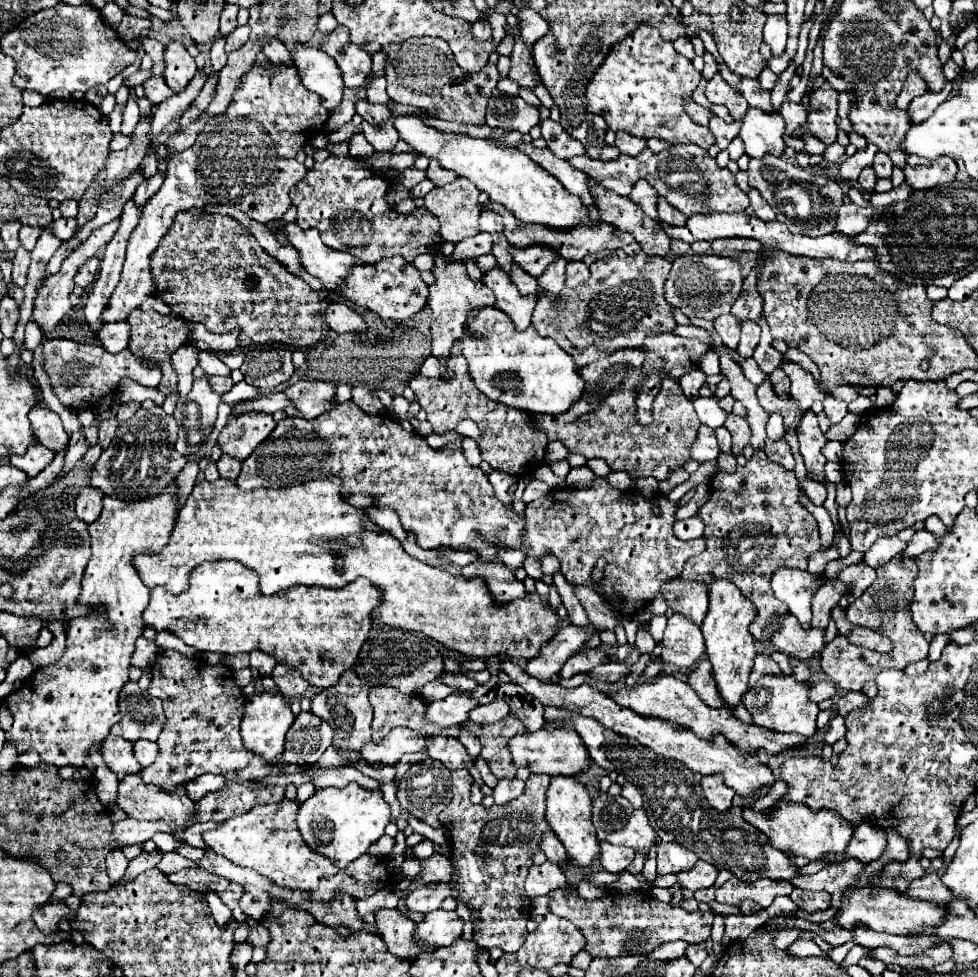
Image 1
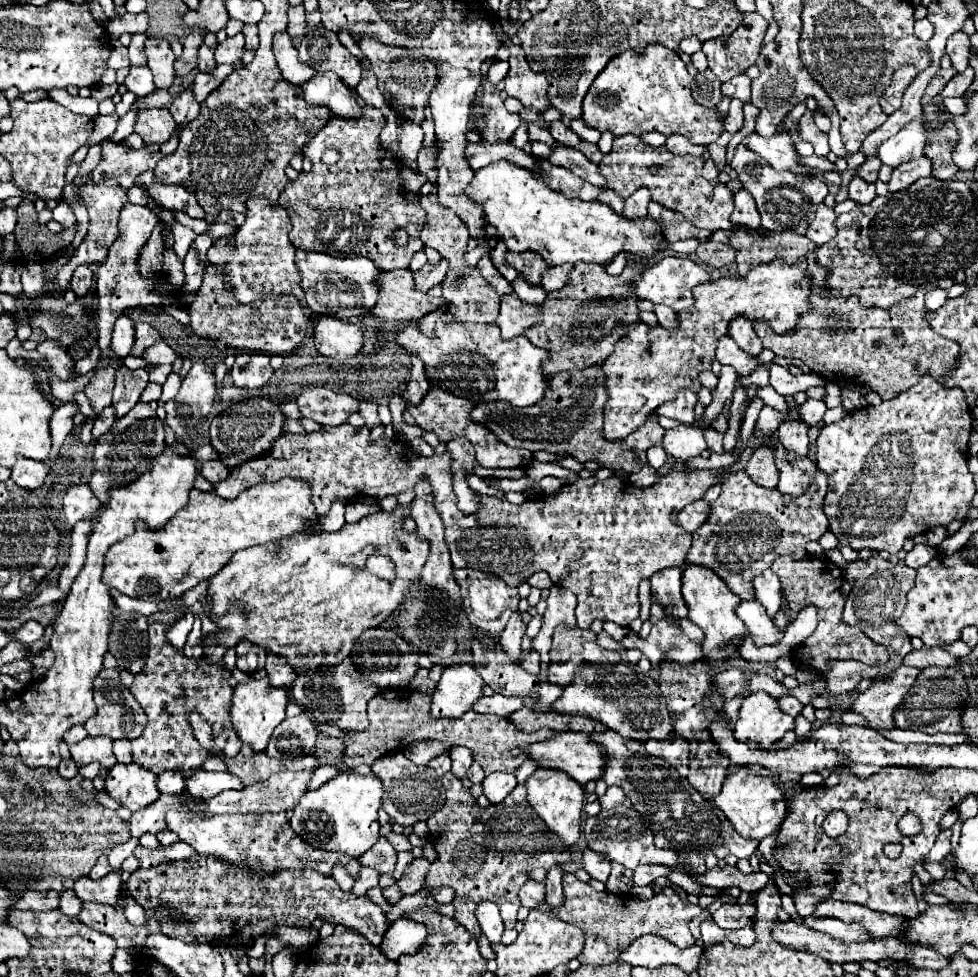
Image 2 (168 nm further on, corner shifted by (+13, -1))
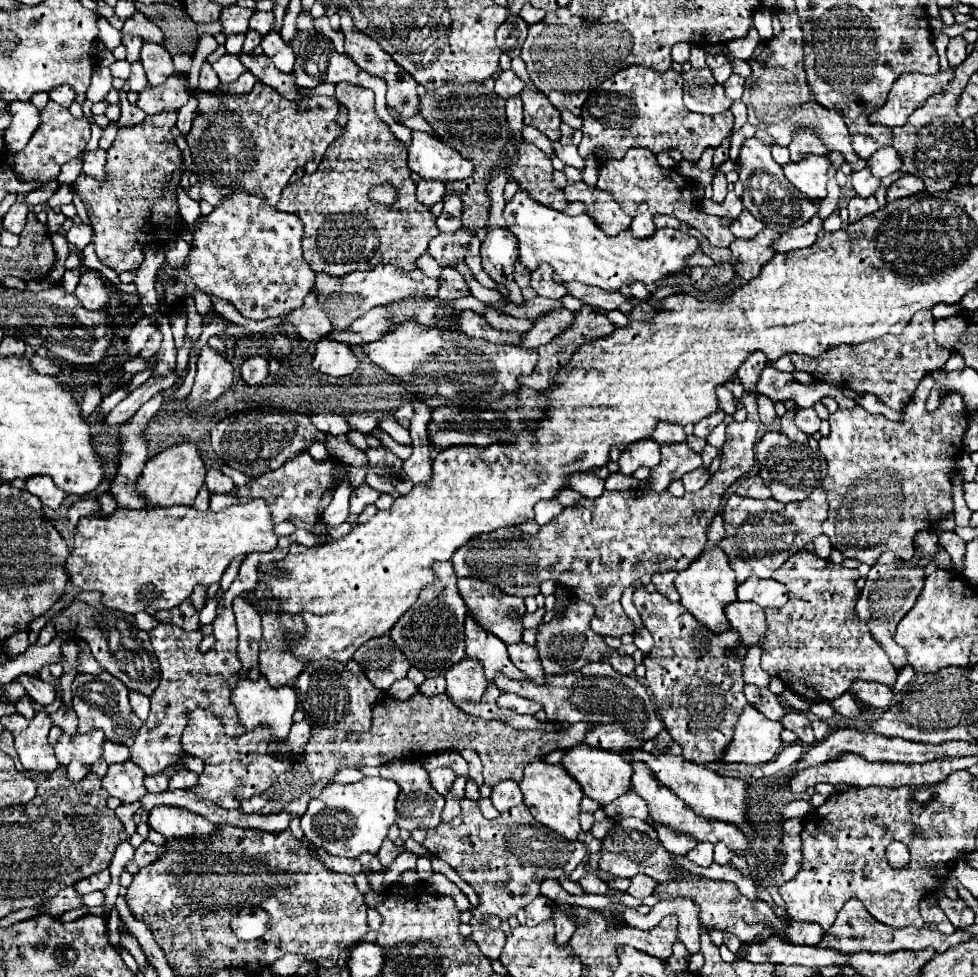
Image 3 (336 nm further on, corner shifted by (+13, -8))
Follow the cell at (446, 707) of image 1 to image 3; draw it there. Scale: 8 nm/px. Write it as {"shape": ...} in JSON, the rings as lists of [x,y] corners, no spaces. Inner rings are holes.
{"shape":[[[472,658],[460,660],[446,672],[446,696],[454,704],[464,700],[478,704],[486,692],[486,686],[488,682],[484,680],[484,672],[480,672],[480,664]]]}

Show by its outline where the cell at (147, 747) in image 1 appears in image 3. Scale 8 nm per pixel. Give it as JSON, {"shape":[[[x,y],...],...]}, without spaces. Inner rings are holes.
{"shape":[[[104,742],[104,762],[106,764],[122,764],[130,758],[130,752],[124,744],[116,744],[116,742]]]}

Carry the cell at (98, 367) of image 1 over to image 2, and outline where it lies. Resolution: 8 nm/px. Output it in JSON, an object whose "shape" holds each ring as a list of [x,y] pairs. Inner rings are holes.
{"shape":[[[48,339],[48,341],[38,343],[38,353],[40,355],[46,355],[46,361],[48,361],[52,373],[58,375],[60,379],[66,379],[68,373],[74,367],[74,361],[70,359],[70,355],[56,341],[50,341]]]}

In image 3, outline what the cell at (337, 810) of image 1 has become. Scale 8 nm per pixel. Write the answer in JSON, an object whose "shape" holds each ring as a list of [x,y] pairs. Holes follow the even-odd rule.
{"shape":[[[362,778],[354,784],[328,784],[318,798],[308,802],[306,814],[300,818],[304,836],[310,844],[334,856],[358,858],[362,852],[376,854],[388,836],[388,828],[394,824],[398,792],[398,784],[386,778]]]}

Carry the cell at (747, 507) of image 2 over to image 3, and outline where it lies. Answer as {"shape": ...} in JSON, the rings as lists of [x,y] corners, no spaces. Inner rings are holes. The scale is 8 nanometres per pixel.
{"shape":[[[820,486],[802,502],[784,504],[778,500],[754,500],[738,494],[730,494],[722,518],[726,536],[716,544],[730,560],[730,568],[736,572],[738,582],[750,576],[772,578],[772,572],[780,568],[792,554],[802,550],[808,542],[822,534],[822,522],[826,520],[826,490]]]}

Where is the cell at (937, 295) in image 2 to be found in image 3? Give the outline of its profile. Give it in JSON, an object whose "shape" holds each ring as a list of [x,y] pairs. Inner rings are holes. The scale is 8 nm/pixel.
{"shape":[[[936,304],[936,308],[932,308],[934,318],[948,318],[954,316],[956,312],[962,312],[960,304]]]}

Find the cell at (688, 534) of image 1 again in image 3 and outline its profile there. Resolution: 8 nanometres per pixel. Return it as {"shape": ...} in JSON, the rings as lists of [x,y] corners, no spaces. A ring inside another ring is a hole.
{"shape":[[[716,514],[714,520],[710,522],[710,526],[706,528],[706,536],[712,544],[716,544],[716,540],[720,540],[724,536],[724,526],[722,526],[722,516]]]}

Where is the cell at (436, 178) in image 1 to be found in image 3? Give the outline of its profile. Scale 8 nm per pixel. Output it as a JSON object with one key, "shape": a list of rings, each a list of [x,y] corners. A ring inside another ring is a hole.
{"shape":[[[412,132],[408,166],[412,172],[420,174],[426,180],[442,182],[464,180],[474,174],[472,160],[464,158],[458,150],[426,132]]]}

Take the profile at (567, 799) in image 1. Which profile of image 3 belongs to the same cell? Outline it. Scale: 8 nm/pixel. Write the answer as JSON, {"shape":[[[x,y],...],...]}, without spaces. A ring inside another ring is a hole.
{"shape":[[[536,760],[534,764],[528,764],[524,768],[524,778],[520,782],[520,790],[524,794],[524,804],[530,808],[530,814],[540,820],[540,824],[548,826],[550,830],[562,834],[566,840],[576,842],[578,832],[580,832],[580,800],[582,800],[582,790],[580,784],[560,768],[560,764],[546,764],[542,760]]]}

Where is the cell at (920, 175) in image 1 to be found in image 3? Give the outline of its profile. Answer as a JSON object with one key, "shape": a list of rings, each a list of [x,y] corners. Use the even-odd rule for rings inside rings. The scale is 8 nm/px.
{"shape":[[[902,174],[902,176],[888,188],[886,200],[892,202],[892,200],[906,198],[906,196],[912,196],[912,194],[922,192],[922,190],[924,190],[924,182],[922,182],[920,176],[914,176],[914,174]]]}

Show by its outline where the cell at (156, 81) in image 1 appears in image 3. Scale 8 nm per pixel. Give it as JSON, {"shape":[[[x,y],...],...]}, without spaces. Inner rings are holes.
{"shape":[[[140,62],[132,64],[132,72],[130,72],[130,78],[128,78],[128,86],[132,92],[142,92],[148,82],[146,82],[146,74],[144,74],[144,68]]]}

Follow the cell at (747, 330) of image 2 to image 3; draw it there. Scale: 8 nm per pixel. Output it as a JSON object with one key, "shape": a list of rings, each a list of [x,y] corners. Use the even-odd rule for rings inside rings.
{"shape":[[[760,350],[748,354],[748,358],[746,358],[746,360],[742,362],[742,366],[738,368],[738,378],[742,380],[744,390],[756,390],[754,384],[758,382],[758,376],[760,376],[760,372],[764,370],[766,362],[768,362],[768,360],[766,360],[766,354],[760,352]]]}

